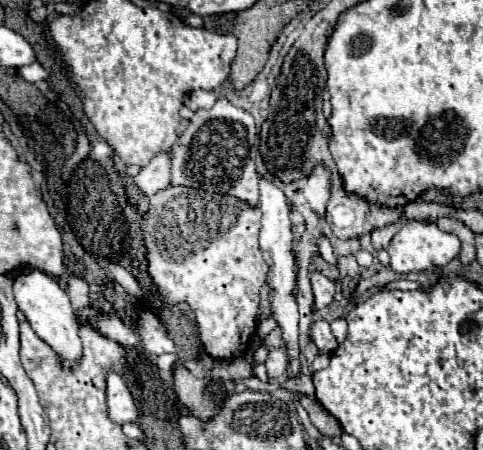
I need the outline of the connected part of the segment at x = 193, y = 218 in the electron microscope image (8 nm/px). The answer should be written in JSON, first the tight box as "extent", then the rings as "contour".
{"extent":[141,186,269,360],"contour":[[[169,186],[149,198],[149,210],[143,218],[141,236],[147,248],[147,274],[157,288],[157,298],[149,300],[151,310],[153,302],[167,306],[187,302],[197,318],[199,340],[203,342],[207,354],[215,360],[229,360],[245,354],[249,340],[257,330],[255,314],[259,308],[259,290],[265,284],[269,270],[257,242],[259,228],[261,212],[231,196],[185,186]]]}

